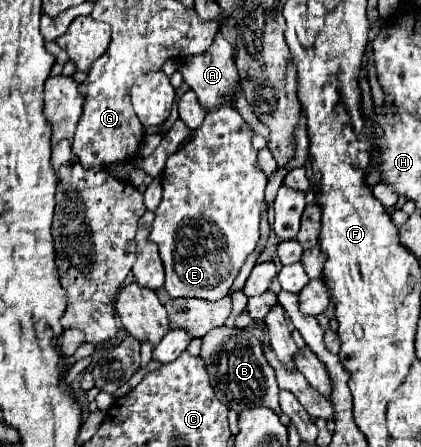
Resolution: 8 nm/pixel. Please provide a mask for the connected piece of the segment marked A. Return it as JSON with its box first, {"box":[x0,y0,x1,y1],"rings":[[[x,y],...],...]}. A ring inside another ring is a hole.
{"box":[178,32,238,110],"rings":[[[218,32],[218,36],[214,38],[214,44],[210,44],[210,48],[206,52],[202,52],[202,56],[188,56],[178,64],[178,70],[184,76],[184,82],[196,92],[200,104],[206,110],[218,108],[224,102],[222,100],[224,94],[238,92],[238,70],[234,66],[232,54],[234,54],[232,44],[224,38],[222,32]]]}

